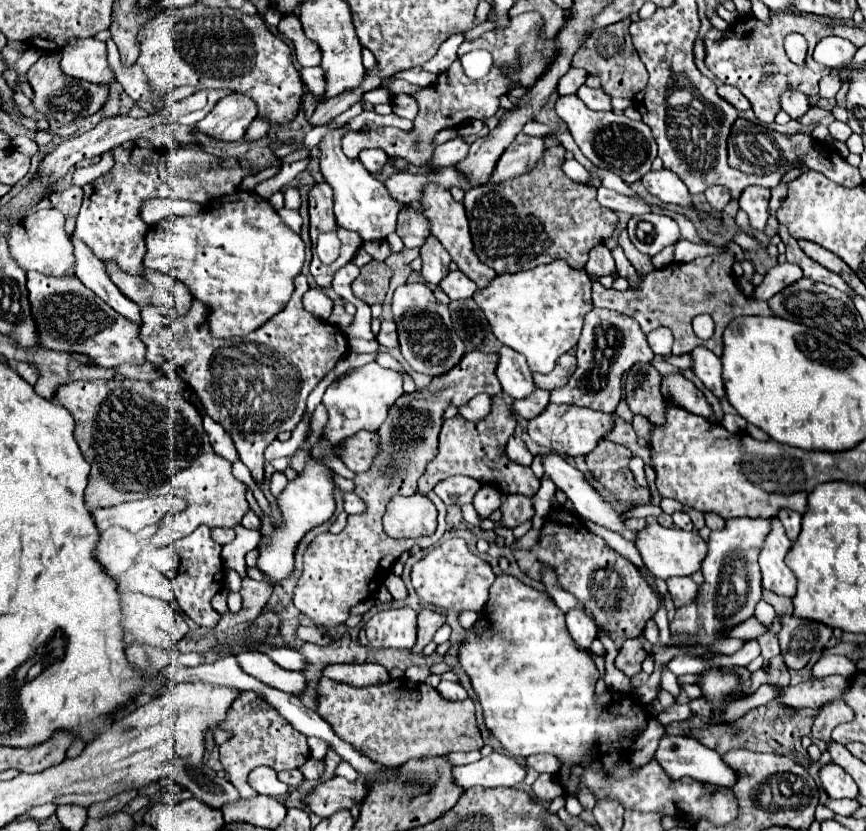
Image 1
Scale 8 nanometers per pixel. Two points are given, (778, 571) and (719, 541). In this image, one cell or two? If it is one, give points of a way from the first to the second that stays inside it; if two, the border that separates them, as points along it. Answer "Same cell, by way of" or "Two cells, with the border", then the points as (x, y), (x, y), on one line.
Two cells, with the border (763, 589), (761, 583), (762, 575), (761, 568), (759, 565), (759, 555), (762, 551), (765, 539), (771, 532), (770, 519)

